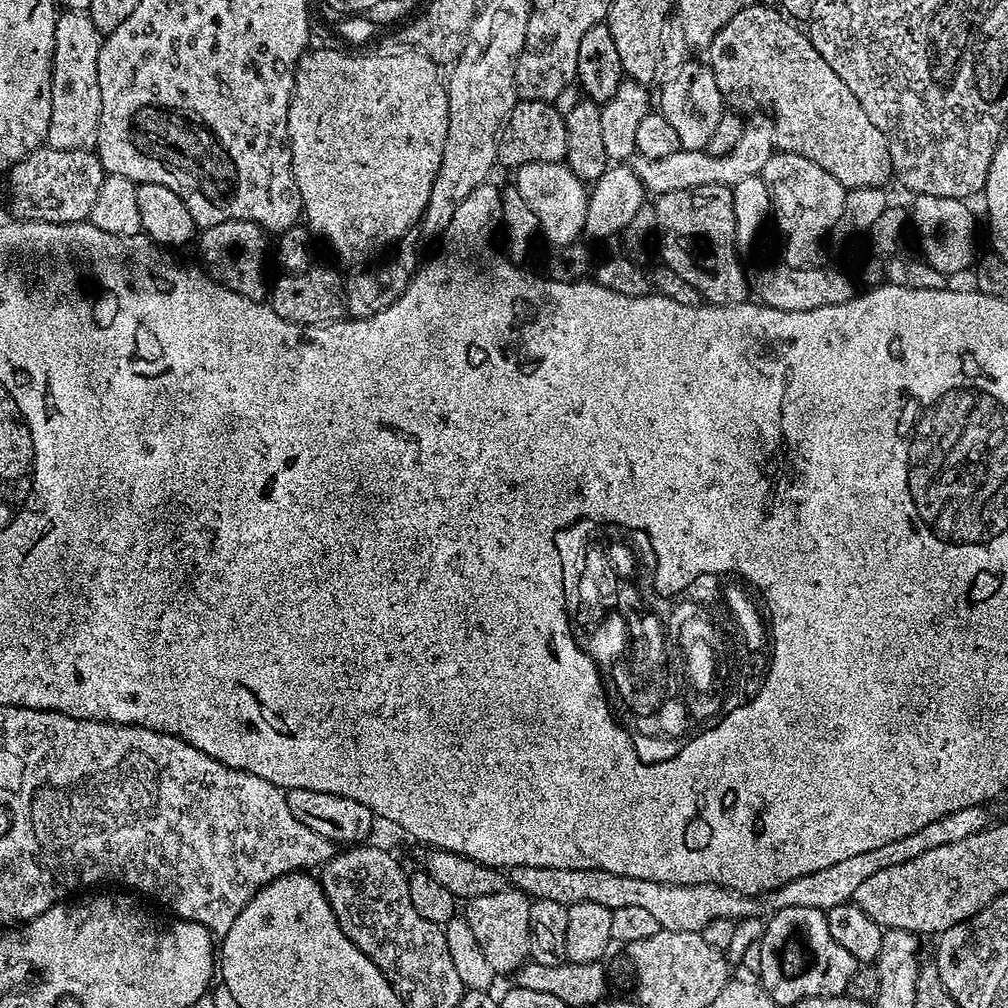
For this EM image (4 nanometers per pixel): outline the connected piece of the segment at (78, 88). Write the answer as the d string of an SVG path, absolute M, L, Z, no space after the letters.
M61 11L54 26L54 54L50 78L50 126L47 147L93 151L98 142L102 90L98 90L98 54L102 34L84 12Z

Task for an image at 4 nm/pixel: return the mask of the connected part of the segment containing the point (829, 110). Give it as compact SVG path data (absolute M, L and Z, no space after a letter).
M764 2L746 6L746 10L738 10L738 14L734 14L734 18L722 26L714 42L707 46L706 63L712 69L714 82L718 82L725 105L737 114L767 110L774 125L776 148L810 158L810 162L822 166L826 174L834 174L845 190L862 187L883 189L883 184L891 181L893 174L890 150L882 130L870 122L866 110L862 110L862 102L854 98L850 86L846 86L846 82L842 82L842 78L830 70L826 58L814 50L807 31L800 29L799 32L796 28L799 27L779 7L767 8Z

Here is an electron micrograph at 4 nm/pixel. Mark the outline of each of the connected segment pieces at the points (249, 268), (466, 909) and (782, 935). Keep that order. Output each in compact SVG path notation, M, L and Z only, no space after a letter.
M245 220L218 222L218 226L203 229L199 233L199 240L201 260L199 263L209 278L223 288L234 290L234 294L242 294L242 298L250 298L257 302L265 299L264 251L267 248L269 251L270 240L263 228Z
M509 886L503 888L498 894L482 894L482 898L474 898L463 905L462 915L470 922L470 930L474 934L474 939L482 950L486 962L498 974L515 974L524 964L530 960L530 906L532 900L524 892L517 892L515 888Z
M776 908L764 928L764 936L759 937L762 948L762 966L758 975L770 998L777 1006L790 1006L802 998L819 996L842 996L847 990L847 982L857 970L857 962L843 946L834 942L830 926L826 926L826 915L813 908Z

